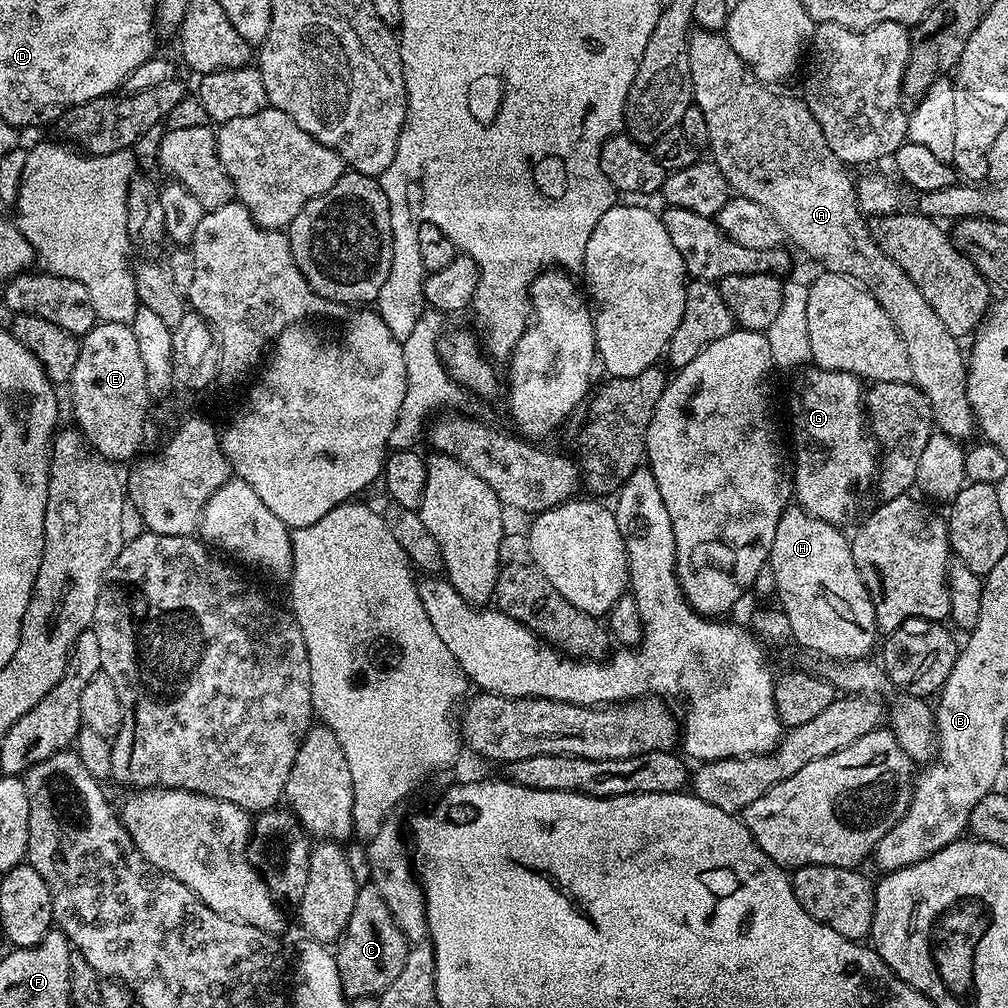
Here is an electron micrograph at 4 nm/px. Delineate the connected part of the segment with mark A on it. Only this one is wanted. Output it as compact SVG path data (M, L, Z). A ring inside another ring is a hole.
M703 30L693 31L688 37L688 53L692 98L705 116L706 126L710 126L710 156L728 180L728 187L735 195L750 198L750 202L758 202L762 210L770 210L770 218L778 222L781 233L787 239L789 236L810 259L817 260L823 271L850 276L868 289L878 306L886 310L890 322L894 322L906 346L912 371L911 383L927 398L933 425L952 439L968 442L972 432L977 431L977 423L967 397L969 361L966 359L965 349L960 349L961 341L952 336L950 330L943 325L934 312L934 306L930 306L930 302L922 298L922 290L914 286L906 270L895 264L880 249L878 242L874 242L869 221L856 200L856 185L853 178L848 177L849 169L836 157L834 150L830 150L826 134L822 134L822 126L818 126L807 104L803 99L796 97L795 100L784 92L775 92L775 87L759 80L748 69L746 62L742 62L742 58L734 54L727 35Z

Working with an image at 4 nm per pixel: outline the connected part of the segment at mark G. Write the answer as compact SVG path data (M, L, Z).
M808 366L805 371L796 380L796 385L792 388L792 401L789 402L788 408L792 411L792 444L796 447L796 464L794 460L794 496L798 501L799 507L810 513L819 520L826 521L827 524L844 526L844 523L851 518L856 512L856 491L864 488L868 483L873 483L874 477L878 472L878 456L868 449L868 444L864 439L869 439L870 432L866 427L866 388L859 376L851 376L849 372L835 372L815 366Z

